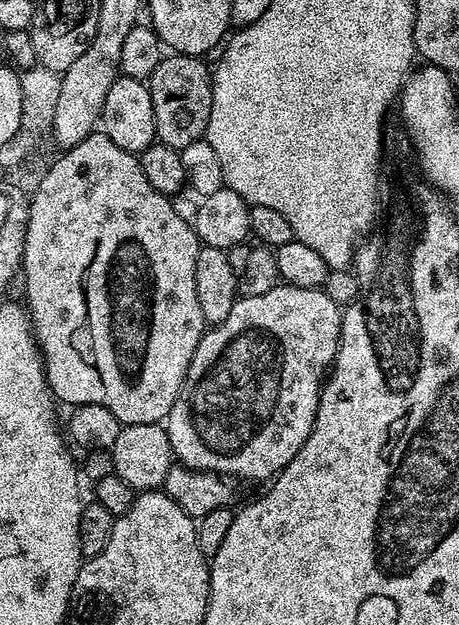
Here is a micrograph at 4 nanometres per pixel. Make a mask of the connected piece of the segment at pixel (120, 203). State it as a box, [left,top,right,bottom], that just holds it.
[21,131,207,425]

